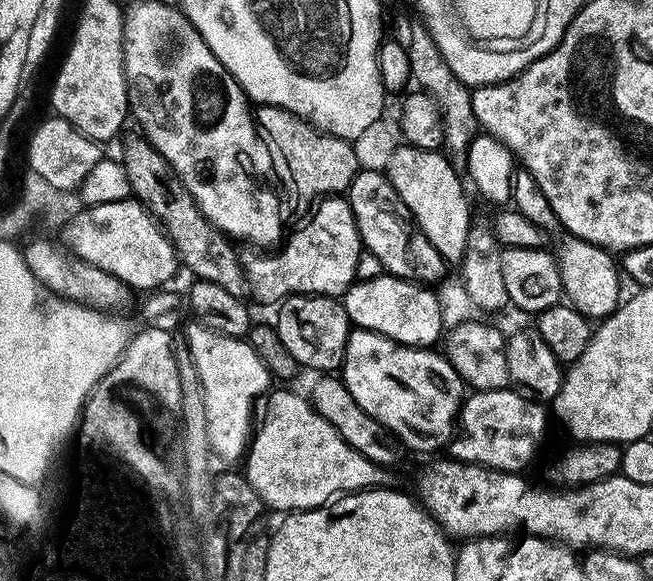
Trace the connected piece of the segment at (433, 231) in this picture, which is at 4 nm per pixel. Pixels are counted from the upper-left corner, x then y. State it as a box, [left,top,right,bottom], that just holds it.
[386,146,474,266]

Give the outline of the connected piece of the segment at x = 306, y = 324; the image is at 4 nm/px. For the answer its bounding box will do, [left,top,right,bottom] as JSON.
[274,296,354,374]

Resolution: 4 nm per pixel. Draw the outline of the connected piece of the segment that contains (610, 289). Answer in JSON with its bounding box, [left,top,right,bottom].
[556,234,622,322]

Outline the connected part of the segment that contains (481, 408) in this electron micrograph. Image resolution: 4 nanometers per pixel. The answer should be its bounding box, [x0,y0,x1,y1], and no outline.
[450,388,548,473]

